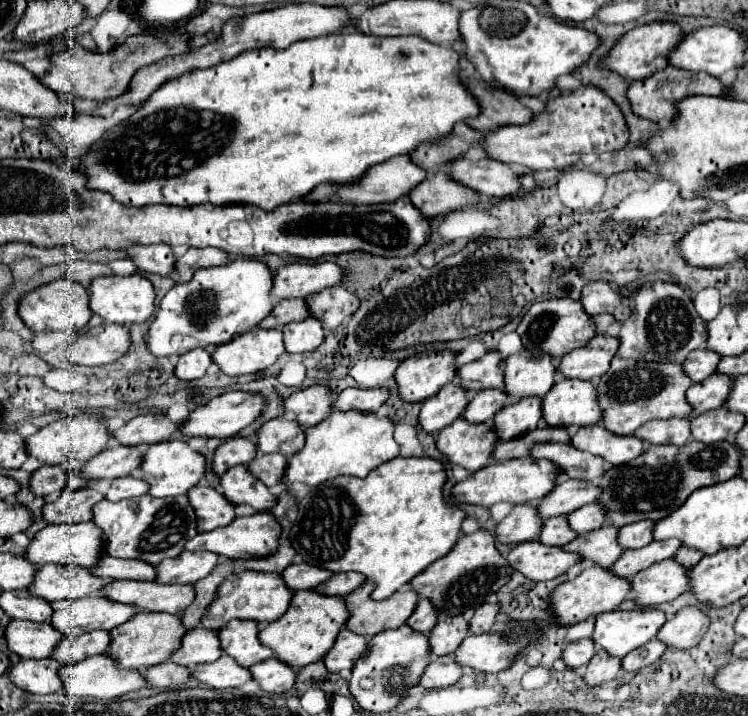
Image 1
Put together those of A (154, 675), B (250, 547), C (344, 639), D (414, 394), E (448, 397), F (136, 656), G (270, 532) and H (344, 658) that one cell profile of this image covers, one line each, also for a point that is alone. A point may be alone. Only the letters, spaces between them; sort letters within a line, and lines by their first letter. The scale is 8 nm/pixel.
A
B G
C H
D
E
F

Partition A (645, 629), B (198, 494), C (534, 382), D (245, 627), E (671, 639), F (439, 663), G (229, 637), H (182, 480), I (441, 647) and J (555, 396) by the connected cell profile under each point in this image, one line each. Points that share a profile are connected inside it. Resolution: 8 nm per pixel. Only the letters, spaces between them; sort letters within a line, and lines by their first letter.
A
B
C
D G
E
F
H
I
J

